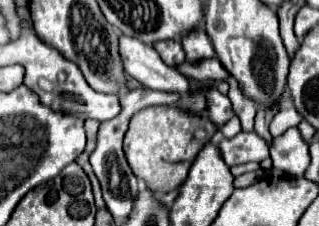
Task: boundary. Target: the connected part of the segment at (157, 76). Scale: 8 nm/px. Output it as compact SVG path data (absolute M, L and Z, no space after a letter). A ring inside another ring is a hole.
M121 36L119 52L127 74L137 82L141 82L143 88L159 92L175 92L175 94L189 92L189 78L183 76L179 70L167 66L157 56L153 46L147 46L141 40L129 36Z

